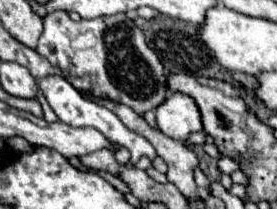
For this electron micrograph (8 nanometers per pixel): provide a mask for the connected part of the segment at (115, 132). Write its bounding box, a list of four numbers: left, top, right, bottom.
[37,75,157,166]

